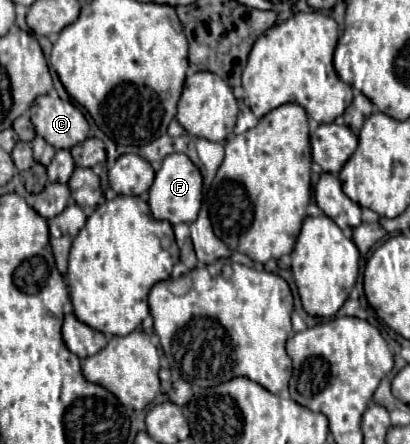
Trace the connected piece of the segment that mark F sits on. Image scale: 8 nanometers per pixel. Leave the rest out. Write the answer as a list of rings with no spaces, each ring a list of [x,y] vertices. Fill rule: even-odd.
[[[169,154],[163,160],[161,170],[155,174],[155,182],[149,190],[149,206],[155,220],[167,220],[173,226],[181,222],[191,224],[201,208],[201,184],[199,168],[185,154]]]

